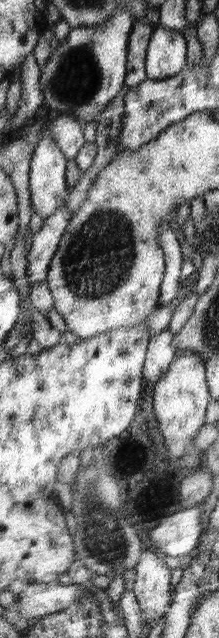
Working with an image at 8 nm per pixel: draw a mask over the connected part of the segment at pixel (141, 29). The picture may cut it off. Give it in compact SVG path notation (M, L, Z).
M148 20L135 22L131 37L129 38L128 66L126 85L135 87L147 78L146 51L148 50L155 27Z

